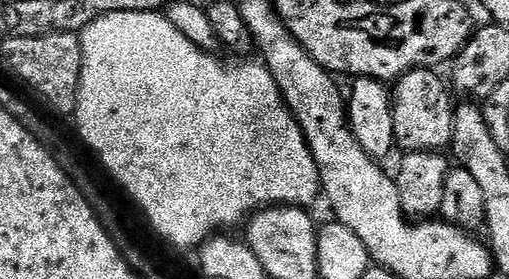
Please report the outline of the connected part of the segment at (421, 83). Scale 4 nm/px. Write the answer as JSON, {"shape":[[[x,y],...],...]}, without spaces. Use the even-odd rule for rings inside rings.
{"shape":[[[412,69],[398,77],[391,89],[396,148],[405,153],[436,153],[445,151],[453,143],[453,111],[455,100],[449,94],[450,86],[437,69]]]}

